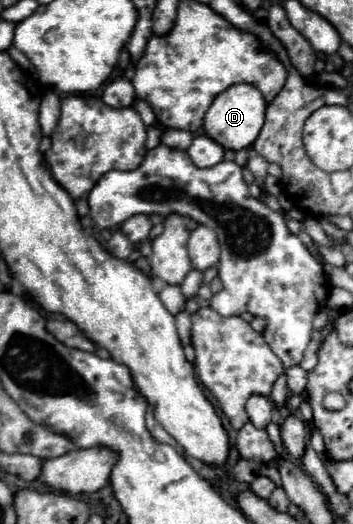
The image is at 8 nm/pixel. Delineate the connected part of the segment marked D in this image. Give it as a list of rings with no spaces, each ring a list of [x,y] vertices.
[[[234,84],[228,90],[220,92],[212,106],[208,108],[204,116],[204,132],[210,136],[214,142],[218,142],[226,150],[242,150],[254,144],[262,124],[264,124],[264,112],[266,112],[266,102],[264,96],[258,88],[250,84]]]

